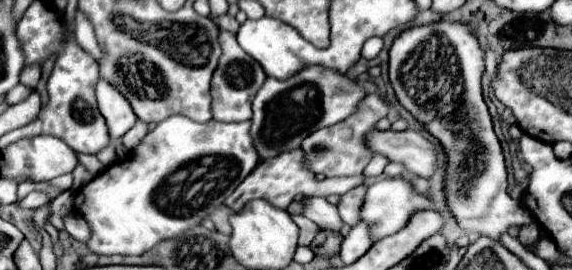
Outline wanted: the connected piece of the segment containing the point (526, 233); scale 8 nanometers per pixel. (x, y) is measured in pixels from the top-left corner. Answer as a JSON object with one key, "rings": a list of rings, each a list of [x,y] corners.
{"rings":[[[529,223],[529,225],[521,227],[521,231],[519,231],[519,241],[523,245],[533,245],[537,241],[537,237],[539,237],[539,225],[537,223]]]}

